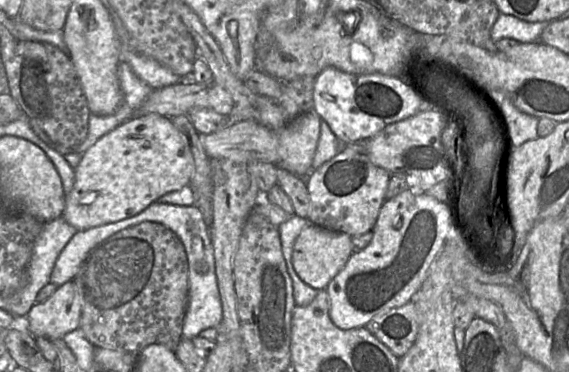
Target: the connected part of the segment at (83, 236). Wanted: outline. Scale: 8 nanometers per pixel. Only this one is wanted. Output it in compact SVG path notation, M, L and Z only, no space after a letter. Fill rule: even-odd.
M130 218L77 230L59 254L51 272L50 282L59 287L72 281L88 252L114 233L127 228L128 221Z

